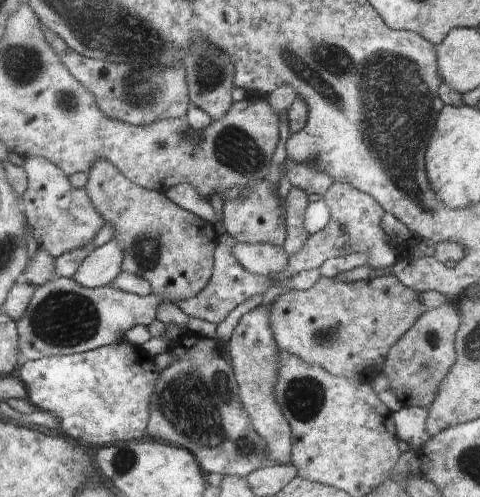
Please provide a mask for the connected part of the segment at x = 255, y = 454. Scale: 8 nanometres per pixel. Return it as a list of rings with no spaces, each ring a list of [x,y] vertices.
[[[184,330],[169,353],[174,361],[162,370],[162,380],[158,380],[158,388],[154,388],[154,404],[150,406],[149,433],[154,440],[163,443],[178,444],[182,448],[190,448],[190,452],[198,457],[198,464],[206,472],[216,472],[222,476],[230,474],[246,478],[250,472],[257,471],[264,464],[266,442],[258,436],[253,426],[253,418],[249,416],[241,404],[240,386],[234,380],[232,366],[220,356],[214,339],[200,336],[189,330]]]

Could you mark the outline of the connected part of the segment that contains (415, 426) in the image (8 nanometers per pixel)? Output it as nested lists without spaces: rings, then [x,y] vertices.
[[[402,407],[393,412],[397,428],[397,438],[406,442],[410,449],[420,452],[430,440],[429,430],[426,429],[426,419],[429,416],[427,408]]]

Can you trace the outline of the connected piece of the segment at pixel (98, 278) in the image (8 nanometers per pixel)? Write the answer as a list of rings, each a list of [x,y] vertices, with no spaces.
[[[110,239],[104,246],[96,248],[78,266],[72,280],[78,281],[86,288],[100,288],[111,285],[111,282],[120,274],[122,264],[122,248]]]

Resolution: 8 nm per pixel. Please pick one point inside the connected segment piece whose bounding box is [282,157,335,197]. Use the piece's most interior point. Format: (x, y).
(303, 176)

